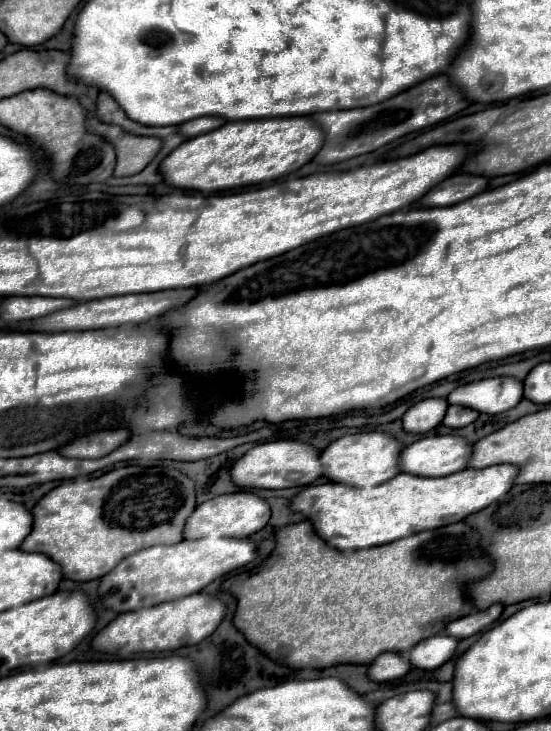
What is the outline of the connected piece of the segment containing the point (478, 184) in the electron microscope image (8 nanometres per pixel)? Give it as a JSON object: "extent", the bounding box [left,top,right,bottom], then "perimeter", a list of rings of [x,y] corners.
{"extent":[421,173,487,207],"perimeter":[[[457,173],[451,175],[449,179],[445,179],[445,183],[433,187],[429,191],[429,195],[425,195],[421,199],[421,203],[425,207],[449,207],[449,205],[457,205],[465,199],[471,199],[479,193],[483,193],[487,189],[487,177],[483,175],[465,175],[465,173]]]}

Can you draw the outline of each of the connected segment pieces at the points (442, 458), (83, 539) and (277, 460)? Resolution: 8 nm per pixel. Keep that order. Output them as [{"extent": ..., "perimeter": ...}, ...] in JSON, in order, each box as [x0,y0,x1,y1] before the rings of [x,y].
[{"extent":[401,435,473,477],"perimeter":[[[433,435],[415,441],[401,453],[401,471],[423,477],[445,477],[467,469],[473,445],[461,435]]]},{"extent":[23,467,195,581],"perimeter":[[[115,467],[101,477],[65,481],[49,491],[35,507],[35,523],[31,535],[23,541],[23,551],[47,553],[63,567],[63,577],[73,581],[91,581],[107,575],[125,555],[153,545],[169,545],[183,539],[185,521],[195,511],[195,481],[173,467]]]},{"extent":[231,439,323,489],"perimeter":[[[279,439],[255,445],[249,449],[233,467],[231,477],[235,485],[243,489],[285,489],[285,487],[305,487],[311,483],[299,481],[315,481],[323,473],[323,465],[319,461],[321,451],[305,441],[297,439]]]}]

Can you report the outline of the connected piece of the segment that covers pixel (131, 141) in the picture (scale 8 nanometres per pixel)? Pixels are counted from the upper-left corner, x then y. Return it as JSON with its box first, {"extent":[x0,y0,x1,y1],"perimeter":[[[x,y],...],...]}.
{"extent":[87,115,161,177],"perimeter":[[[93,115],[87,117],[89,131],[103,135],[107,141],[111,141],[117,149],[117,177],[127,177],[139,173],[161,149],[161,139],[155,137],[137,137],[131,133],[125,133],[117,125],[107,125],[97,121]]]}

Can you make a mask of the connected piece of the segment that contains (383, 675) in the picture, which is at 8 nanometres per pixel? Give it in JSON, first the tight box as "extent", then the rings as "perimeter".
{"extent":[369,653,411,681],"perimeter":[[[381,653],[371,665],[369,665],[369,679],[373,681],[393,681],[393,679],[401,679],[411,671],[407,657],[403,657],[401,653]]]}

